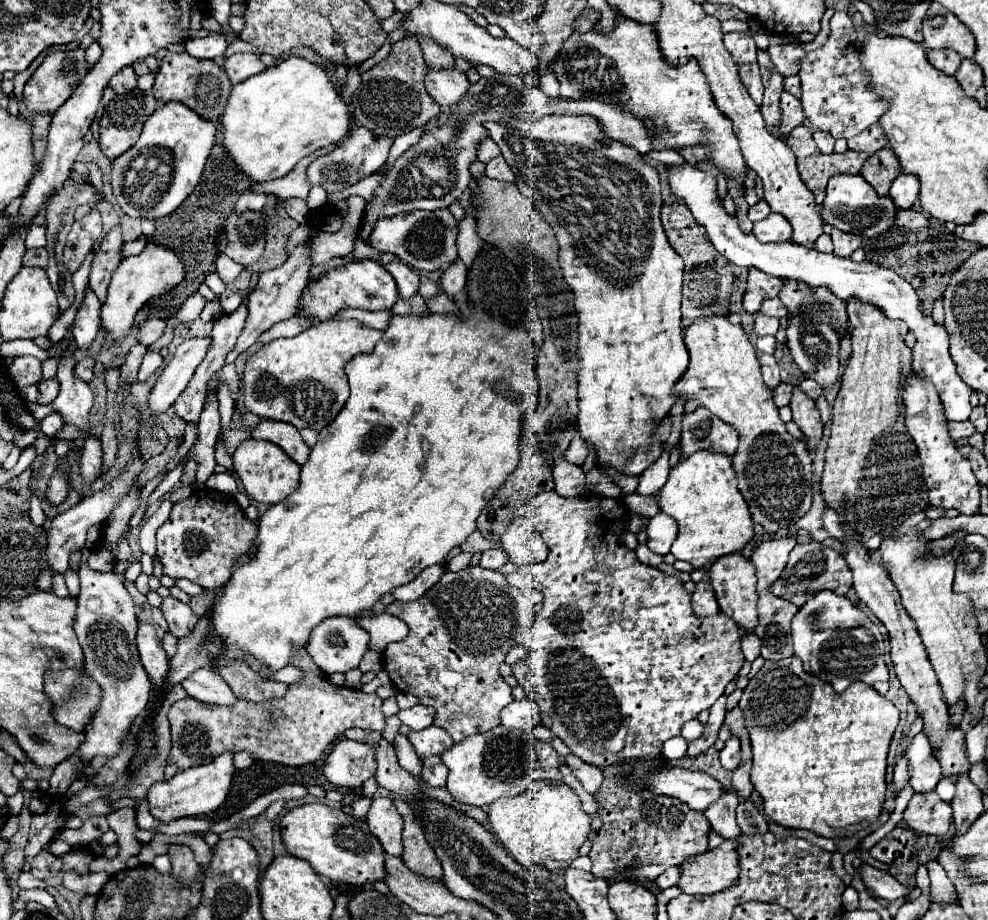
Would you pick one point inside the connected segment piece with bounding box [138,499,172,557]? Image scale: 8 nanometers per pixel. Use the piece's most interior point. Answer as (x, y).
(147, 541)

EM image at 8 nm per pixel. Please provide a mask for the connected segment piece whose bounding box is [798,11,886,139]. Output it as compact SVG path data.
M836 11L830 19L828 41L798 61L798 77L802 85L800 105L804 109L804 115L812 127L828 131L836 139L850 139L858 135L858 131L864 131L876 123L878 117L886 111L886 103L866 87L866 75L862 73L858 61L858 45L860 43L848 13Z

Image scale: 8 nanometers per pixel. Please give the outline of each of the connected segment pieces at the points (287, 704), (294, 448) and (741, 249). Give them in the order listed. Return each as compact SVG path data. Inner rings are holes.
M304 649L294 653L292 665L304 669L306 679L300 681L300 683L290 685L288 693L282 699L276 699L276 701L270 701L270 703L264 703L264 705L240 701L232 707L220 707L220 705L198 703L196 699L176 701L170 707L170 713L168 713L170 729L172 729L172 749L170 749L170 755L168 755L168 765L166 765L166 771L164 771L164 779L172 779L178 771L194 767L200 761L204 761L208 757L216 757L224 751L234 751L236 753L236 751L244 751L244 749L250 751L256 759L262 759L262 761L274 761L274 763L290 765L290 767L302 767L306 763L318 761L322 757L322 753L326 751L326 747L350 727L362 727L362 729L374 729L374 731L384 729L386 717L382 713L382 699L376 693L368 695L360 689L332 687Z
M260 421L254 429L252 429L252 437L254 439L266 439L276 443L278 447L282 447L298 465L304 465L308 461L308 453L310 447L302 441L300 433L296 427L292 427L290 423L282 423L282 421Z
M668 165L670 173L670 187L672 193L682 197L684 203L690 207L694 219L706 227L708 239L712 245L734 265L740 267L756 267L768 275L784 277L784 279L798 279L812 287L826 285L838 295L840 299L848 301L850 297L856 299L876 299L876 305L891 319L904 321L909 331L916 335L916 343L912 347L912 371L916 375L922 375L932 381L932 385L940 393L940 401L944 407L944 415L950 421L966 421L970 417L970 393L972 389L960 379L958 369L952 363L952 357L948 353L948 331L944 325L938 325L932 315L926 315L920 309L920 299L910 283L906 283L902 277L898 277L894 271L874 265L870 261L852 263L850 259L840 259L836 255L828 255L816 249L802 247L798 243L760 243L752 233L746 235L740 231L738 221L734 215L730 215L720 203L718 203L718 191L716 191L716 173L714 171L702 171L700 167L684 165L684 167L672 167Z

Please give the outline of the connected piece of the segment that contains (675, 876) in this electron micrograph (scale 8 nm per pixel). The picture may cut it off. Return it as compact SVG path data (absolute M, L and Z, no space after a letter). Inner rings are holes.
M670 867L666 873L662 873L658 879L656 879L656 885L662 887L662 889L668 889L672 885L676 885L680 879L680 869L678 867Z

